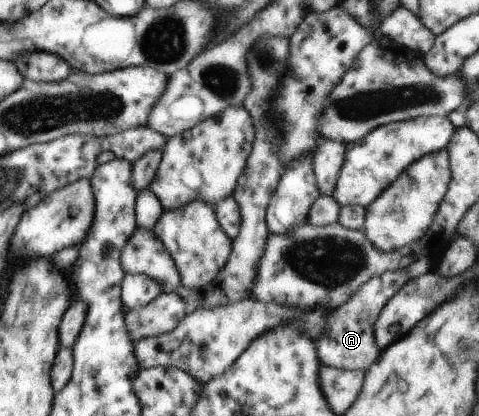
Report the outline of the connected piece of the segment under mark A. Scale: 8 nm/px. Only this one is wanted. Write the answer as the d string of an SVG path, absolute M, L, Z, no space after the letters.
M405 269L386 272L368 280L345 304L330 312L322 333L315 342L321 364L326 367L358 371L367 370L377 358L379 347L374 335L374 324L387 301L409 280Z

